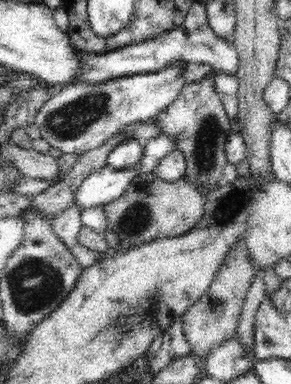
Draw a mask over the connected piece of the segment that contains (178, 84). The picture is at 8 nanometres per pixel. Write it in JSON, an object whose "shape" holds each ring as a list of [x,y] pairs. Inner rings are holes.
{"shape":[[[174,60],[161,70],[155,72],[136,73],[124,75],[118,79],[110,79],[106,83],[97,85],[72,84],[54,93],[38,111],[35,117],[35,125],[40,130],[41,137],[54,149],[59,149],[62,154],[84,154],[103,145],[103,143],[118,134],[122,127],[130,126],[130,123],[147,122],[156,118],[165,111],[178,97],[180,91],[187,85],[184,80],[186,62]]]}

